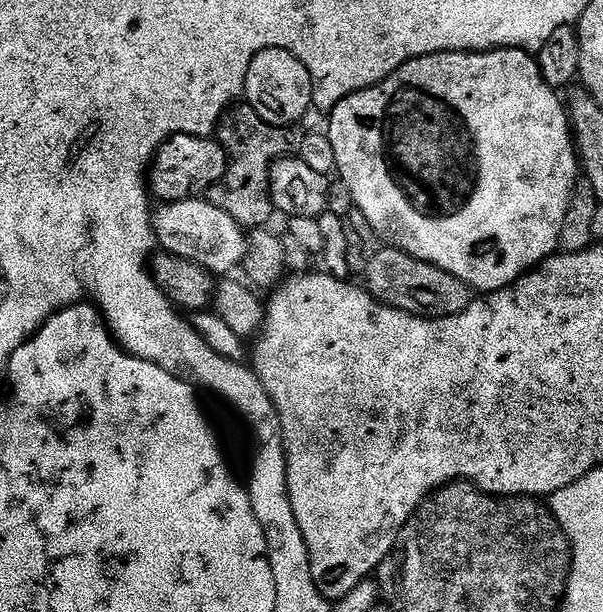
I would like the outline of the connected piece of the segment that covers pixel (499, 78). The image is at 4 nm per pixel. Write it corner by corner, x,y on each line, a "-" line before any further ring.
495,49
492,51
482,51
480,53
432,53
426,57
416,57
407,63
403,63
389,77
377,82
376,85
369,85
366,89
361,89
357,93
352,93
343,98
336,107
328,114
329,129
327,136
331,143
331,150
334,151
334,163
336,172
341,172
341,177
345,180
344,187
352,198
352,204
356,212
365,217
366,223
370,225
374,234
382,233
386,237
388,244
394,249
402,249
405,253
410,253
415,259
431,263
451,275
455,275
464,285
469,286
474,291
480,291
482,294
494,293
496,289
506,289
512,285
519,277
525,276
534,267
540,266
541,262
546,260
557,249
557,240
559,239
560,229
563,227
567,216
571,213
569,203
573,199
573,187
579,181
579,157
575,152
575,142
571,136
571,126
569,123
569,114
563,101
560,101
558,90
552,89
543,79
539,71
536,60
528,52
519,49

